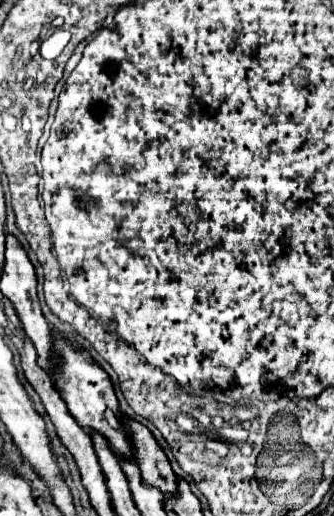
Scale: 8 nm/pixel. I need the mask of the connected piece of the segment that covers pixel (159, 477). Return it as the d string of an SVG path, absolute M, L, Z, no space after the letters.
M124 417L124 421L130 427L130 435L136 451L136 463L142 473L142 483L156 487L168 497L174 497L178 493L178 477L170 469L164 451L158 447L156 439L142 423L132 421L128 417Z

